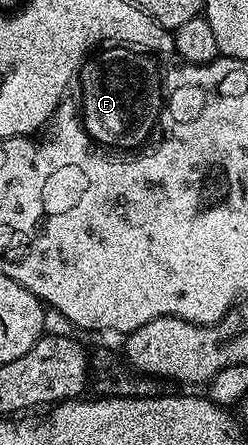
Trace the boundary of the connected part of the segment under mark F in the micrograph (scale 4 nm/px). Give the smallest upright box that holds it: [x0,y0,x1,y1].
[80,46,164,152]

